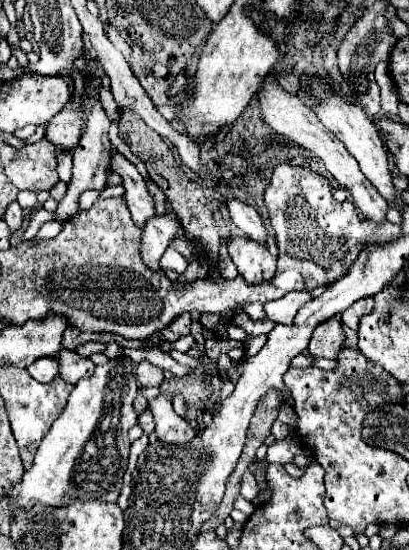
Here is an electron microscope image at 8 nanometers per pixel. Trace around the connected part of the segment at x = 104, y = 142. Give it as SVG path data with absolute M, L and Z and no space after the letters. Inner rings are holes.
M95 103L89 117L87 117L87 123L85 123L85 131L79 139L79 145L73 149L73 179L71 183L67 185L67 195L59 201L57 205L57 219L59 221L67 221L71 219L73 215L77 215L79 211L79 195L85 191L85 189L99 189L103 191L107 187L107 179L109 179L109 153L113 153L113 145L107 137L107 131L109 131L109 119L101 107L101 103Z

